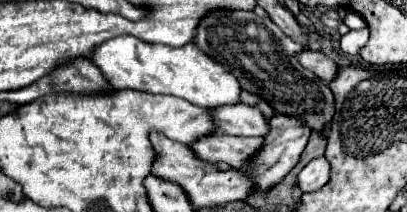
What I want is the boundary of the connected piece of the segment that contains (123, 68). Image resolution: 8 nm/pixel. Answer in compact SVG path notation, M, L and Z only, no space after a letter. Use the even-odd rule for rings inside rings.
M122 34L94 48L94 52L90 52L90 62L98 64L102 76L106 76L106 80L110 80L110 84L114 84L116 90L134 88L134 90L146 90L152 94L172 94L202 108L236 104L240 94L238 80L220 64L210 60L194 44L170 48L162 44L142 42L140 38L130 34Z

